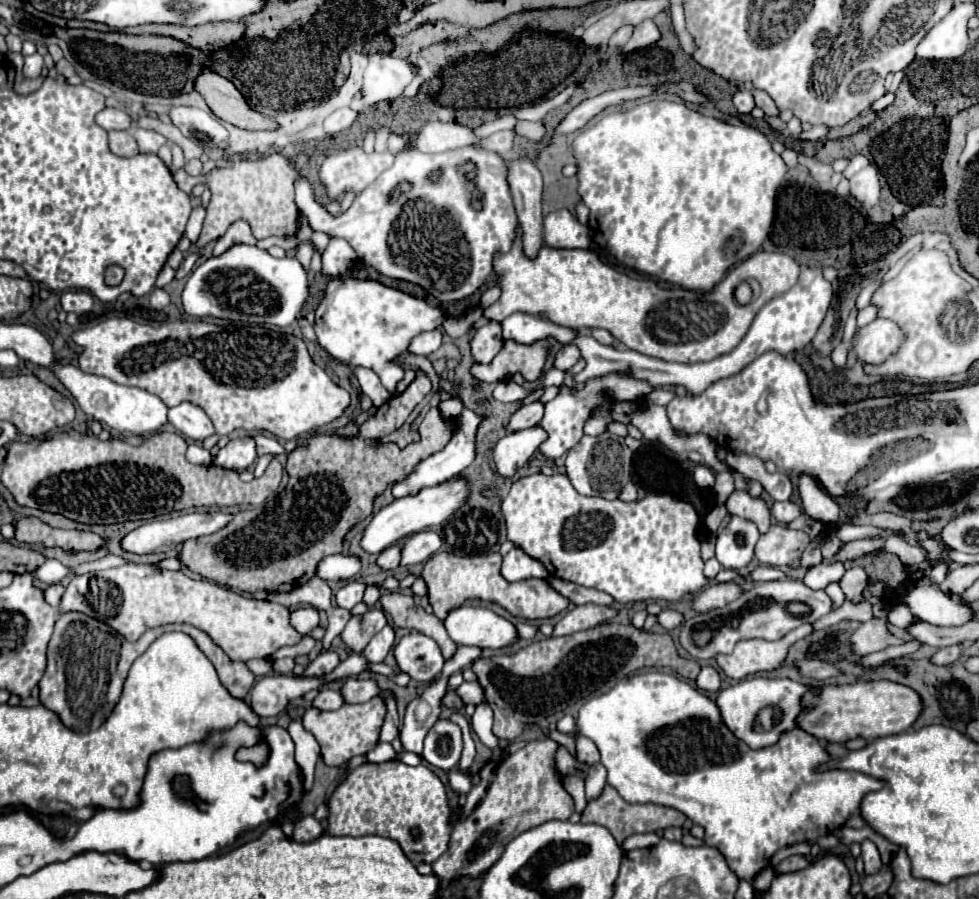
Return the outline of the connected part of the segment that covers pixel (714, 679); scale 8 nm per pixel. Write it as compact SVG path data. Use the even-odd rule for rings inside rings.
M707 666L707 668L701 670L701 674L699 674L699 678L697 678L697 686L699 686L701 690L717 692L717 690L719 690L719 684L721 684L721 680L719 680L719 674L717 674L715 668Z

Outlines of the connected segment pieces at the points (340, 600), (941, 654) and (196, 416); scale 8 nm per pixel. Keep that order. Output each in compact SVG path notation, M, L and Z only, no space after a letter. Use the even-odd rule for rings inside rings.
M353 580L353 582L345 584L345 586L335 594L337 606L351 610L355 604L359 604L359 602L363 600L363 592L365 592L365 584L361 584L361 582L355 582L355 580Z
M957 644L957 646L947 646L947 648L939 648L939 650L931 656L931 664L937 664L937 666L947 666L947 664L953 664L953 662L957 662L957 660L959 660L961 650L963 650L963 644Z
M183 402L181 406L169 408L169 422L181 436L195 442L201 442L201 434L207 436L213 434L213 426L207 414L199 406L193 406L191 402Z

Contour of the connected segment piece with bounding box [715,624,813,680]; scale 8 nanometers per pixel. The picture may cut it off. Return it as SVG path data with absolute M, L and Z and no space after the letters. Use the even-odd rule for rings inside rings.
M803 624L793 632L789 632L785 638L775 640L775 642L767 642L767 640L761 640L761 638L739 640L731 654L717 654L715 656L717 664L733 680L743 680L743 678L747 678L755 672L773 670L773 668L781 666L781 662L785 660L787 648L795 640L811 634L813 626ZM793 632L797 632L797 634L793 634Z

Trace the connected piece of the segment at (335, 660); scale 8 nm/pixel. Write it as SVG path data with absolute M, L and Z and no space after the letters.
M327 650L323 654L319 654L305 670L305 676L325 676L329 672L333 672L339 666L339 656L333 650Z

